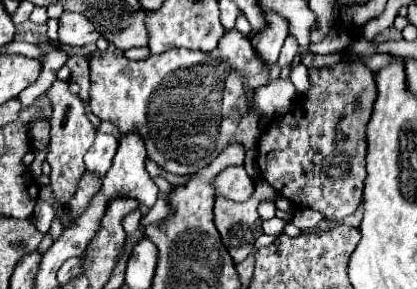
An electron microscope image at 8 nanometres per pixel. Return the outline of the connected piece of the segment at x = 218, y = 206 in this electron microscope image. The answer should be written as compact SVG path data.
M257 185L251 199L245 203L227 201L223 197L215 199L215 225L235 263L241 263L251 253L255 239L263 233L257 207L265 199L275 201L273 193L275 189L271 189L271 185Z

